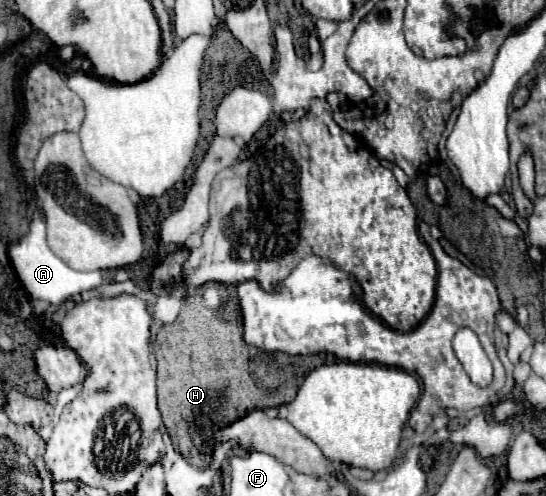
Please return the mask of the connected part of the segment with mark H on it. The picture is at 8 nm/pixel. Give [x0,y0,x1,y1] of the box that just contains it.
[154,285,280,471]

